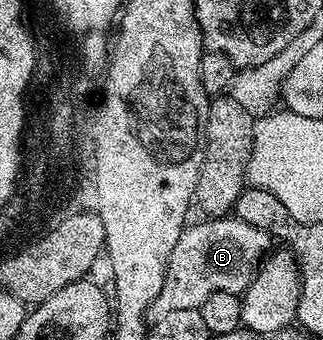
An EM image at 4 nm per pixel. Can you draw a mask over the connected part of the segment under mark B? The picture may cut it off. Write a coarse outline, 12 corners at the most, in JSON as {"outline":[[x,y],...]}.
{"outline":[[237,218],[182,229],[155,317],[241,296],[272,237]]}

